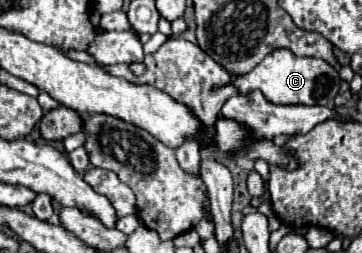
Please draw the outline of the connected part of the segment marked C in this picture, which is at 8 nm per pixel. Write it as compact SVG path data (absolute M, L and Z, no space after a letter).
M277 48L263 58L249 74L233 78L233 86L239 94L249 94L261 90L263 96L273 104L325 104L331 106L335 94L339 92L339 74L337 70L319 58L299 58L287 48Z

